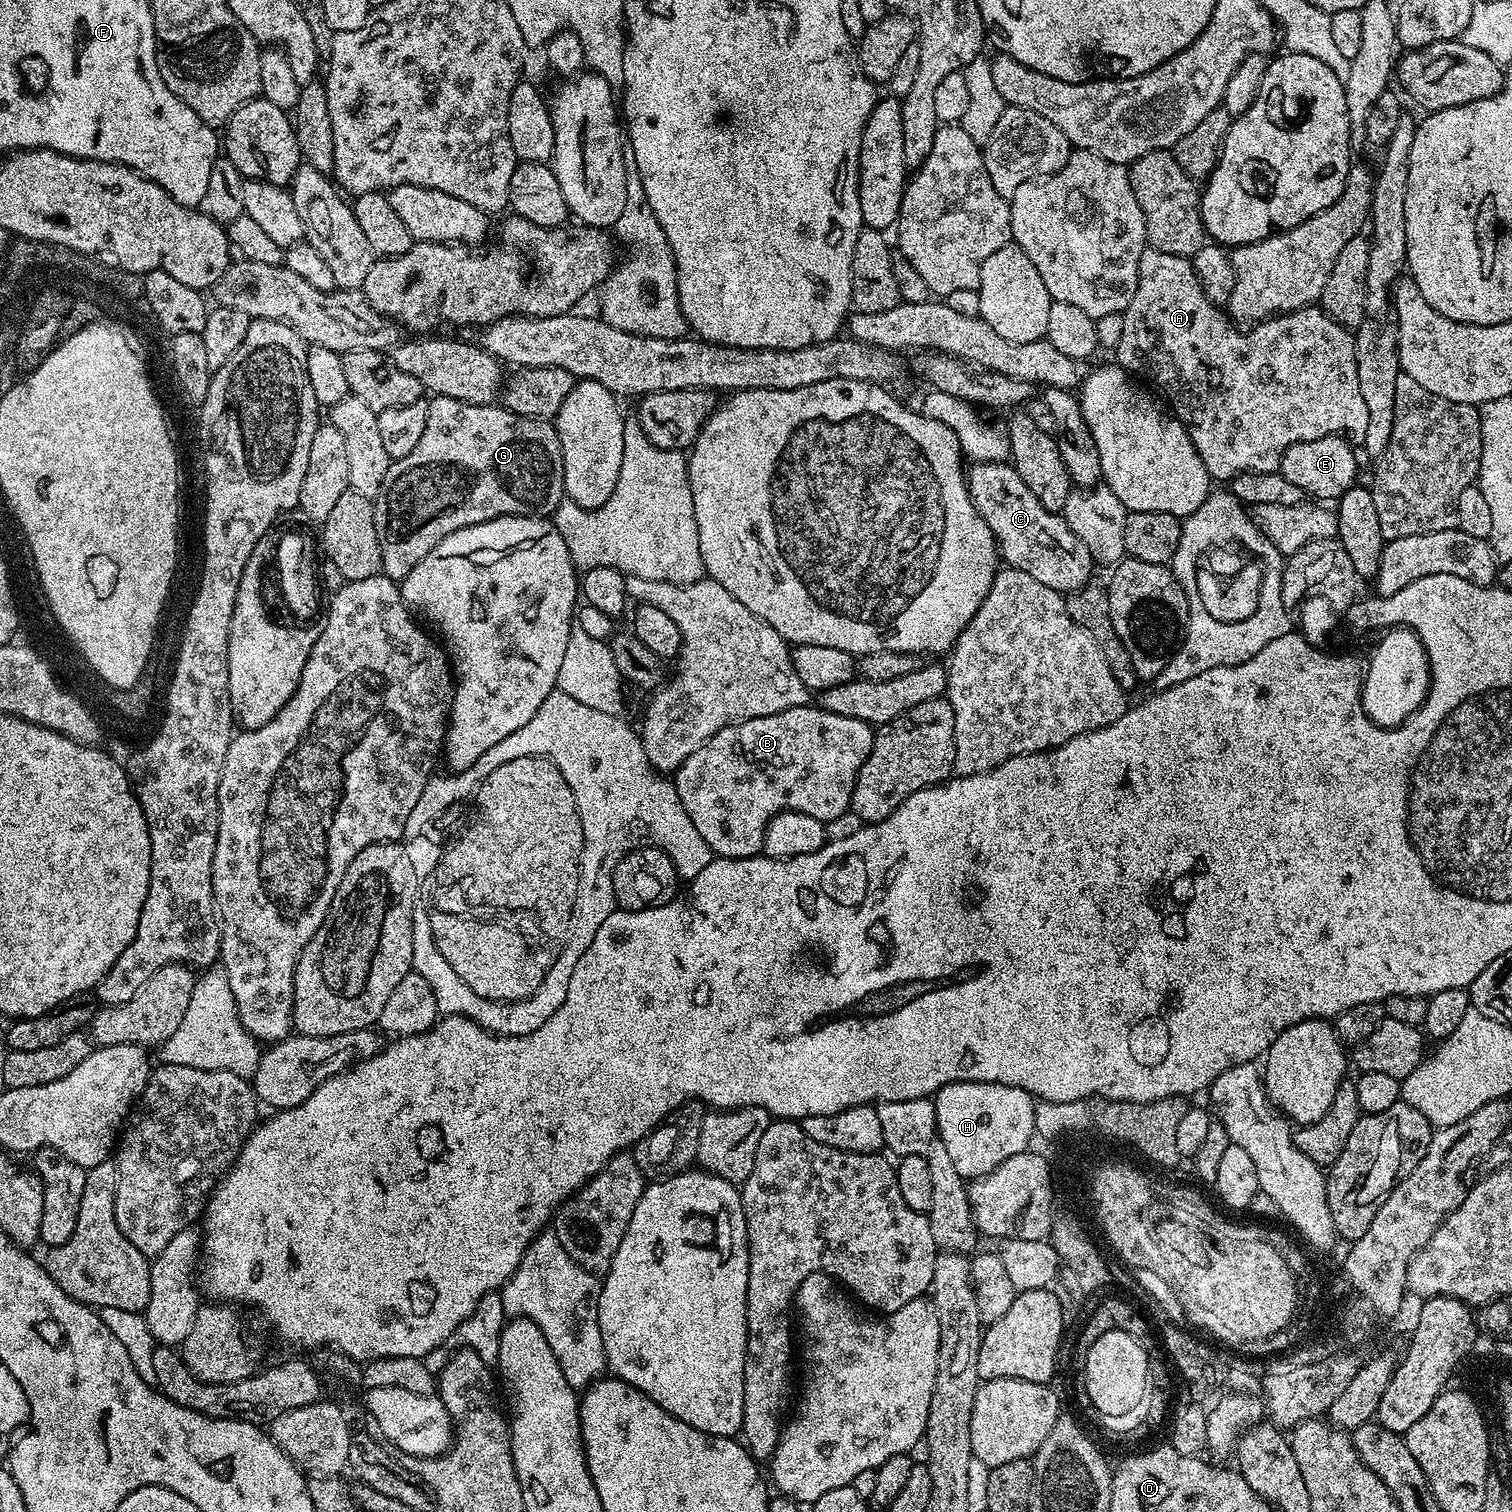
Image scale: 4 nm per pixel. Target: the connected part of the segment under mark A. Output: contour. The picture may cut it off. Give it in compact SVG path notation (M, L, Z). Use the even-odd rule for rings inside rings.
M1148 246L1145 247L1140 259L1140 277L1138 286L1134 290L1134 298L1130 298L1130 306L1123 315L1122 338L1114 347L1115 363L1129 374L1141 372L1146 379L1153 380L1164 391L1171 415L1188 429L1188 437L1194 442L1194 450L1198 450L1198 458L1202 458L1202 466L1206 466L1209 477L1213 481L1228 482L1233 476L1242 472L1277 471L1282 454L1298 442L1310 442L1327 436L1340 436L1349 442L1362 442L1366 438L1366 402L1362 399L1362 389L1358 387L1356 337L1349 329L1334 322L1334 318L1327 316L1323 308L1309 306L1293 312L1281 312L1278 316L1269 316L1259 324L1251 325L1247 330L1241 330L1217 305L1210 303L1204 296L1189 257L1166 254L1162 250Z

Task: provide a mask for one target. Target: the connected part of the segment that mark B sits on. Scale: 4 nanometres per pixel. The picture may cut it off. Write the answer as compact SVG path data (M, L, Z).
M819 706L782 710L778 714L770 714L762 718L750 718L718 730L718 734L714 734L714 738L710 738L701 748L694 750L694 754L690 754L690 758L686 758L686 762L682 762L682 766L676 769L674 783L683 809L686 810L687 814L690 814L690 822L694 822L698 834L702 834L702 838L706 838L706 846L711 852L717 857L750 858L761 855L764 847L765 826L768 824L769 818L777 816L780 812L801 812L802 814L810 814L810 818L818 818L827 822L849 811L852 806L852 791L856 785L858 770L862 770L862 762L866 762L866 758L870 754L873 735L873 725L862 722L858 718L846 718L842 714L830 714Z

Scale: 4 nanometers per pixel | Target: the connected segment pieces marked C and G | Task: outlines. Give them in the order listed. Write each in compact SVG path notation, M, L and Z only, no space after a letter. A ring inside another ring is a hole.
M973 463L967 469L966 479L970 498L986 526L990 526L999 559L1007 567L1022 570L1042 582L1042 586L1050 586L1050 590L1061 594L1076 592L1093 579L1090 550L1086 550L1078 534L1066 526L1061 513L1046 510L1046 506L1034 498L1011 463Z
M432 396L428 400L422 439L406 458L389 463L386 478L382 478L382 490L374 501L374 526L378 530L383 575L397 582L404 580L406 574L410 574L446 534L454 534L454 530L503 516L547 517L555 513L563 499L562 446L549 421L531 420L495 403L471 404L458 402L458 398Z

